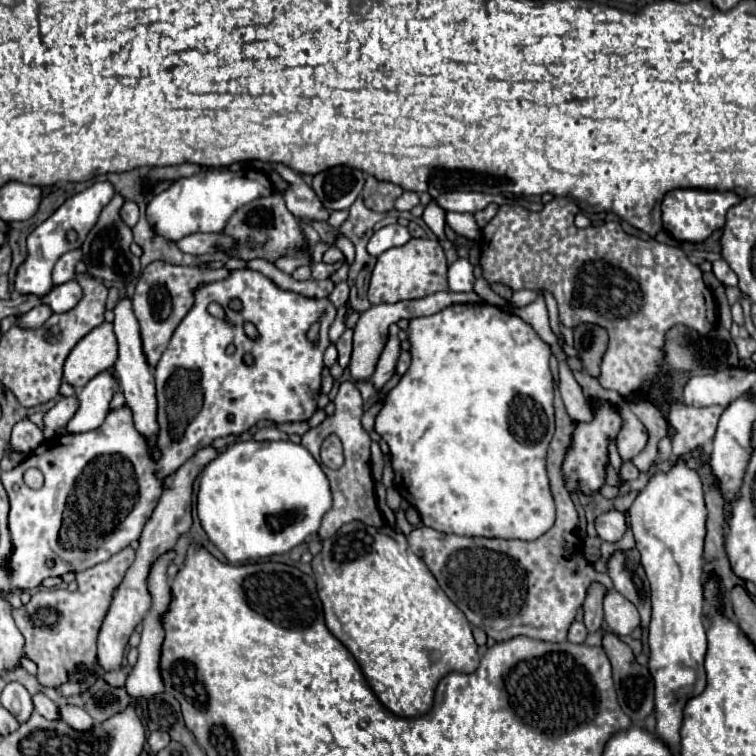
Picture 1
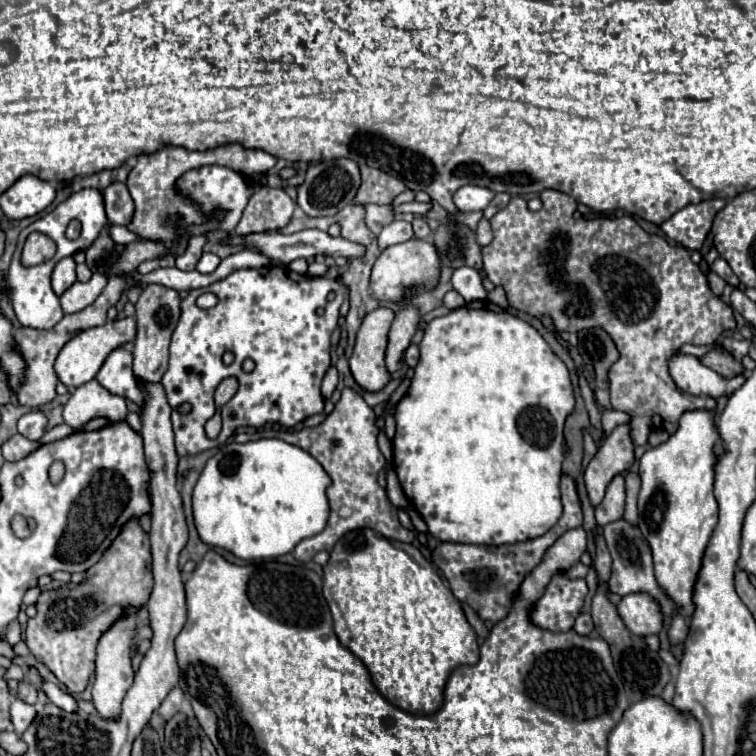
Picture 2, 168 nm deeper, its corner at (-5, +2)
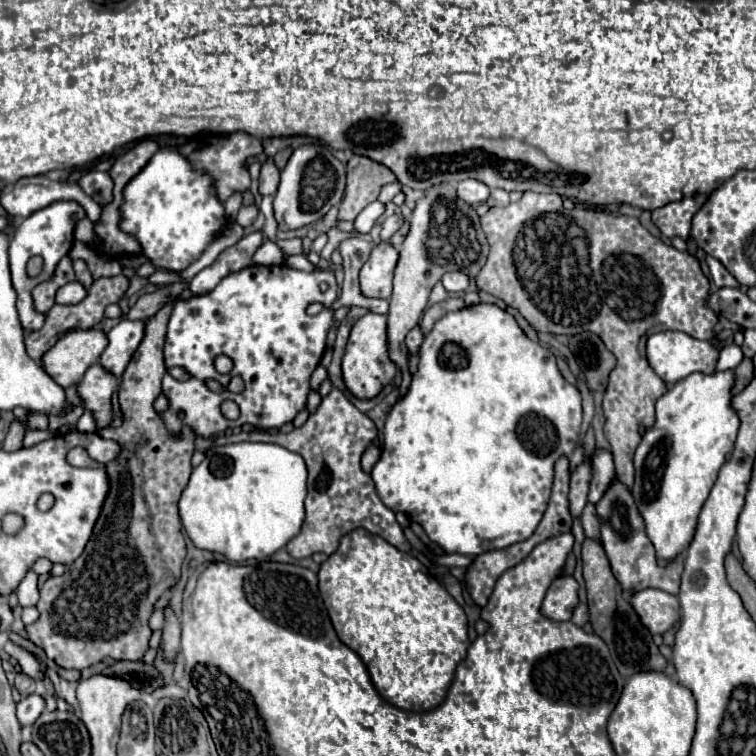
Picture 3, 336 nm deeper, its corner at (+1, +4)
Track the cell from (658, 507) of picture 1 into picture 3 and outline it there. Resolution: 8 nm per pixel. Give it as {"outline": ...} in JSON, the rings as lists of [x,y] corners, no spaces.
{"outline":[[[729,369],[729,371],[713,371],[713,373],[709,373],[709,375],[705,375],[705,373],[693,373],[693,375],[687,375],[685,379],[677,381],[675,385],[671,385],[671,387],[667,389],[667,393],[661,395],[661,399],[657,399],[657,403],[655,403],[655,423],[645,431],[645,435],[641,437],[641,443],[639,443],[637,451],[635,451],[633,497],[635,497],[635,503],[637,503],[637,507],[639,507],[639,513],[641,513],[643,519],[647,521],[647,535],[649,535],[651,543],[653,543],[655,549],[657,549],[657,559],[659,559],[661,565],[665,565],[667,561],[671,561],[677,553],[685,551],[687,545],[691,543],[693,533],[695,533],[695,525],[697,525],[699,511],[701,511],[701,507],[703,507],[703,503],[705,503],[705,499],[707,499],[707,495],[709,495],[709,491],[711,491],[711,487],[713,487],[713,483],[715,483],[715,479],[717,479],[717,473],[719,473],[721,465],[727,461],[727,455],[733,451],[733,445],[735,445],[735,439],[737,439],[737,431],[739,431],[739,425],[741,425],[739,415],[737,415],[737,411],[733,411],[733,405],[731,405],[731,399],[733,399],[731,389],[733,389],[733,385],[735,385],[735,371],[733,371],[733,369]]]}

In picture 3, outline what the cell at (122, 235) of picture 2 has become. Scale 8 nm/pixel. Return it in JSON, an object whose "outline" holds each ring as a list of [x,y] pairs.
{"outline":[[[43,175],[19,179],[15,185],[5,187],[1,193],[1,205],[13,219],[25,219],[55,201],[79,203],[93,223],[101,215],[101,207],[93,203],[93,199],[89,199],[89,195],[85,195],[79,185],[67,181],[51,181]]]}

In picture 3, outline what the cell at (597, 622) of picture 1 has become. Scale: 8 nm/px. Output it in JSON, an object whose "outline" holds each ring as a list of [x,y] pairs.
{"outline":[[[593,503],[585,505],[583,515],[581,515],[581,523],[583,523],[583,529],[585,529],[587,537],[599,539],[599,517],[595,513],[595,505]]]}

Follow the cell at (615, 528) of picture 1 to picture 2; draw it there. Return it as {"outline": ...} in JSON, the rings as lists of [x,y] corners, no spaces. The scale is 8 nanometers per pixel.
{"outline":[[[617,475],[609,487],[605,499],[595,507],[595,519],[597,525],[607,525],[611,521],[623,519],[623,509],[625,509],[625,481],[621,475]]]}

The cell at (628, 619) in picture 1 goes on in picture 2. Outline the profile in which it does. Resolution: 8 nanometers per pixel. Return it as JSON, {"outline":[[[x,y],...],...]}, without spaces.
{"outline":[[[631,593],[623,597],[617,605],[617,611],[625,627],[635,635],[653,635],[661,631],[663,617],[659,605],[647,593]]]}

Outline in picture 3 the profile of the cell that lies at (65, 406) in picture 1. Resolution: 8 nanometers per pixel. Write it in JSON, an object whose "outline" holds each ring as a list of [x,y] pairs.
{"outline":[[[95,363],[87,369],[83,381],[79,383],[79,395],[85,401],[85,407],[93,413],[95,423],[99,429],[107,427],[113,415],[111,397],[115,387],[119,385],[119,379],[109,373],[101,363]]]}

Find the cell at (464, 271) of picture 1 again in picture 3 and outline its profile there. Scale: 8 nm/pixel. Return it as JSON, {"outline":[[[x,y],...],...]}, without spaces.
{"outline":[[[453,271],[453,273],[445,273],[441,283],[449,293],[465,293],[469,287],[469,277],[461,271]]]}

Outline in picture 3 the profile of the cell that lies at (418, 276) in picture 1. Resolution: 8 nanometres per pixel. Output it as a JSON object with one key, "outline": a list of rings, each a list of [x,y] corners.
{"outline":[[[379,243],[373,247],[371,257],[361,269],[361,293],[365,297],[379,297],[389,299],[391,295],[391,281],[393,269],[397,265],[399,253],[389,243]]]}

